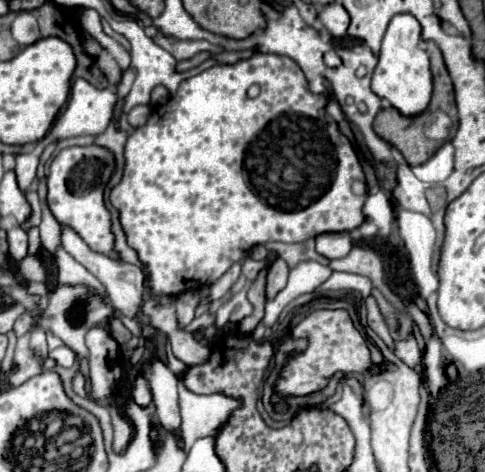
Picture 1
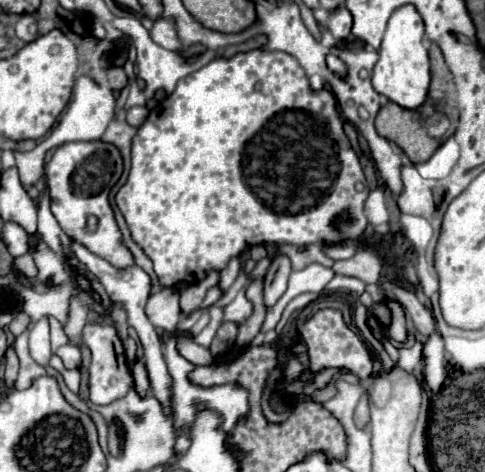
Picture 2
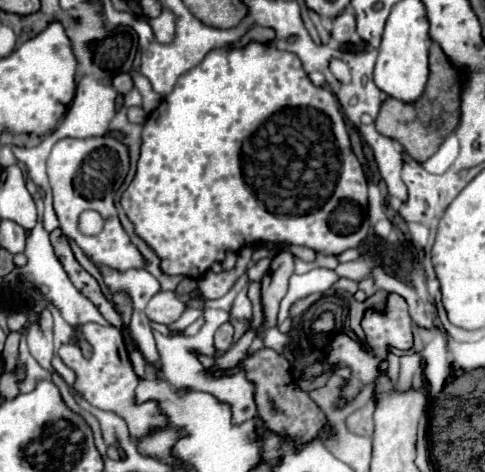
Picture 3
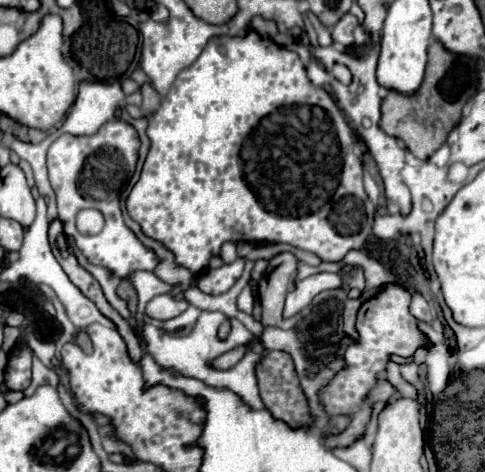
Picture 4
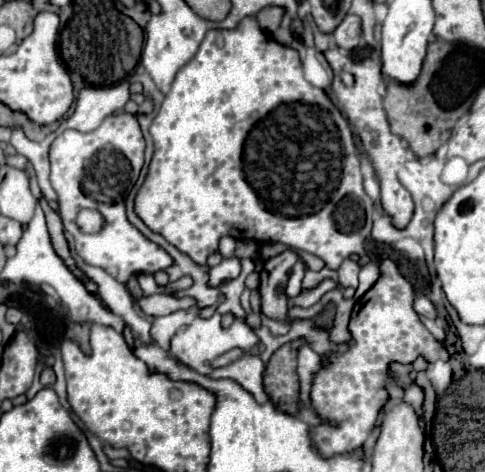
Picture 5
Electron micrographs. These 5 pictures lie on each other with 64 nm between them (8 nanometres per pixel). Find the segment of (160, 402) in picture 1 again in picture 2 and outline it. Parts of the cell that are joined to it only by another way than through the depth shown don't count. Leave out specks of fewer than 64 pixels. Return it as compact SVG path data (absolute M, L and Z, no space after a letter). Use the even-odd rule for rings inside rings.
M72 242L72 252L76 254L76 258L80 262L84 262L88 266L88 270L102 282L102 286L106 288L106 294L110 296L112 302L120 302L126 310L128 310L128 324L136 330L138 338L140 338L140 344L142 344L142 360L146 364L146 370L148 370L148 376L150 376L150 386L152 386L152 392L156 392L156 396L160 396L160 400L164 400L164 408L168 408L170 412L170 404L172 404L172 388L168 388L168 370L166 370L166 364L164 364L164 358L162 358L162 350L160 350L160 340L158 340L158 334L154 330L154 326L150 324L148 316L144 314L144 306L146 306L146 300L150 298L150 290L152 290L152 280L150 276L140 268L140 266L130 266L130 268L114 268L112 264L108 264L106 260L102 260L100 256L88 252L82 244L78 242Z

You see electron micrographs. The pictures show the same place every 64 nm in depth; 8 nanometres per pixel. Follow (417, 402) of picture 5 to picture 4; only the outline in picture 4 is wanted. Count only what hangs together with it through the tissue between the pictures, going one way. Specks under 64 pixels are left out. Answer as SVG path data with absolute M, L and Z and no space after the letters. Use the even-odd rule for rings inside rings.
M394 362L387 364L386 373L387 380L399 391L401 396L413 399L418 398L416 388L412 384L407 383L402 378L400 373L400 366L398 364L394 364Z

